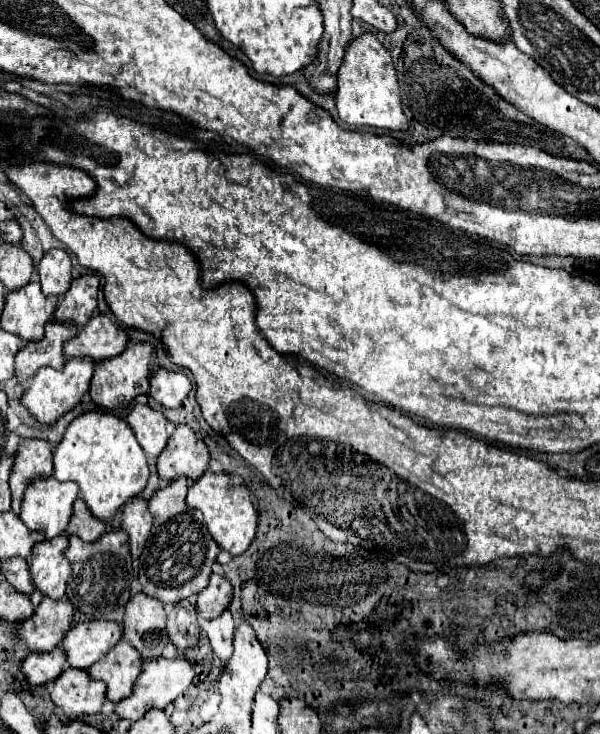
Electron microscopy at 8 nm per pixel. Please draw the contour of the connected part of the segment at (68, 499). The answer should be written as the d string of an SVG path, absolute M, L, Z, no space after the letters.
M53 476L37 480L27 486L19 516L29 530L43 530L45 538L51 540L65 532L77 496L79 486L75 482L59 482Z

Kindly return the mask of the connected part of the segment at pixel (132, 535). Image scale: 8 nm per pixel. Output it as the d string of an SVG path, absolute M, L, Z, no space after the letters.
M135 496L123 506L121 526L129 534L131 554L133 554L133 558L137 558L141 554L145 540L149 536L149 530L151 530L151 514L149 514L145 498Z

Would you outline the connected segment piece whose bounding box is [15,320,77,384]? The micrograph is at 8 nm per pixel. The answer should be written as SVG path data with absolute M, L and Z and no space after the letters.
M53 320L47 322L43 340L41 342L27 342L25 348L19 350L17 360L15 360L17 380L21 384L27 382L43 366L51 366L55 370L61 370L65 366L63 342L73 338L75 334L77 334L77 326L73 326L73 324L61 324L61 322L53 322Z

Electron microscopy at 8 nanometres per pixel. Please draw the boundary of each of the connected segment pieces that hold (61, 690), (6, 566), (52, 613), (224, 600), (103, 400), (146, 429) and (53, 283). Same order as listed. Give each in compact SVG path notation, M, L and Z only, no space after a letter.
M67 668L55 680L51 700L65 710L69 718L97 714L105 704L105 682L89 676L87 670Z
M9 558L5 562L1 562L1 572L5 576L5 580L21 594L31 596L35 592L33 580L31 580L31 570L29 564L23 558Z
M43 598L33 616L23 620L15 632L31 652L51 652L73 626L73 614L75 608L69 600Z
M211 574L211 580L209 580L209 586L199 592L199 598L197 598L197 614L201 618L217 618L231 602L233 598L233 586L231 582L225 578L225 576L219 576L219 574Z
M137 342L125 348L125 352L105 358L95 364L93 380L91 380L91 400L107 410L111 408L125 408L135 396L147 394L149 390L149 378L151 378L151 368L155 360L155 348L151 342Z
M135 404L127 416L129 426L133 428L137 442L145 450L149 458L157 458L161 450L167 446L167 430L165 430L165 416L157 410L153 410L147 404Z
M51 248L39 262L39 278L43 294L61 296L71 284L71 256L65 250Z

